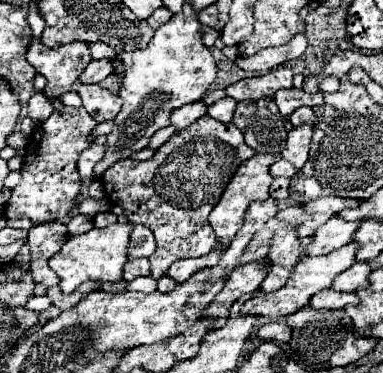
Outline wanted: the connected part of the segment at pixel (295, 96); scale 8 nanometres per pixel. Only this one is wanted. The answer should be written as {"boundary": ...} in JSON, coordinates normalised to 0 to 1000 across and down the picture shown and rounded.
{"boundary":[[[749,236],[749,241],[723,241],[723,252],[713,257],[723,273],[728,300],[749,316],[760,300],[770,300],[781,284],[828,284],[843,273],[843,257],[828,252],[802,252],[781,236]]]}

